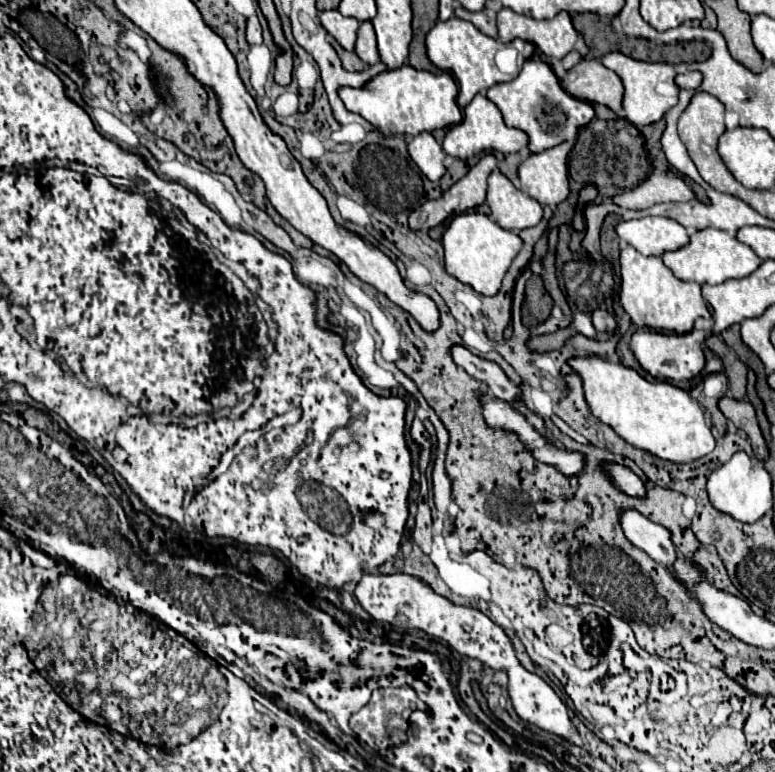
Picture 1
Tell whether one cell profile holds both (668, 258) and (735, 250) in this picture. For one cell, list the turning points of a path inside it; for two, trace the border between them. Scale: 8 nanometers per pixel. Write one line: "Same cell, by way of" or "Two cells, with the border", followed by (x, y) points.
Same cell, by way of (702, 258)

